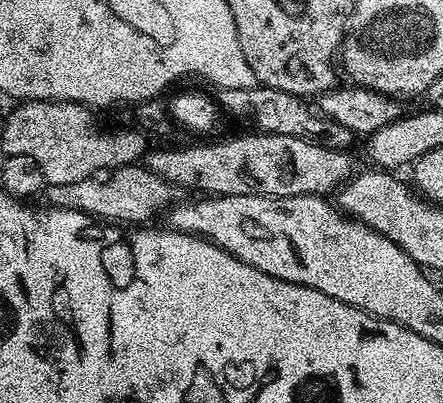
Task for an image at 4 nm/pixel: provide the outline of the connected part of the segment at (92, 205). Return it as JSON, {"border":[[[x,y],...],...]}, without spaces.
{"border":[[[141,171],[141,173],[132,173],[129,177],[116,176],[120,175],[104,175],[99,179],[89,179],[78,183],[45,184],[42,197],[48,200],[45,202],[51,208],[82,211],[86,215],[103,219],[108,223],[144,223],[147,222],[144,221],[147,217],[152,216],[159,209],[167,210],[177,200],[177,186],[171,185],[166,179],[153,173]]]}

